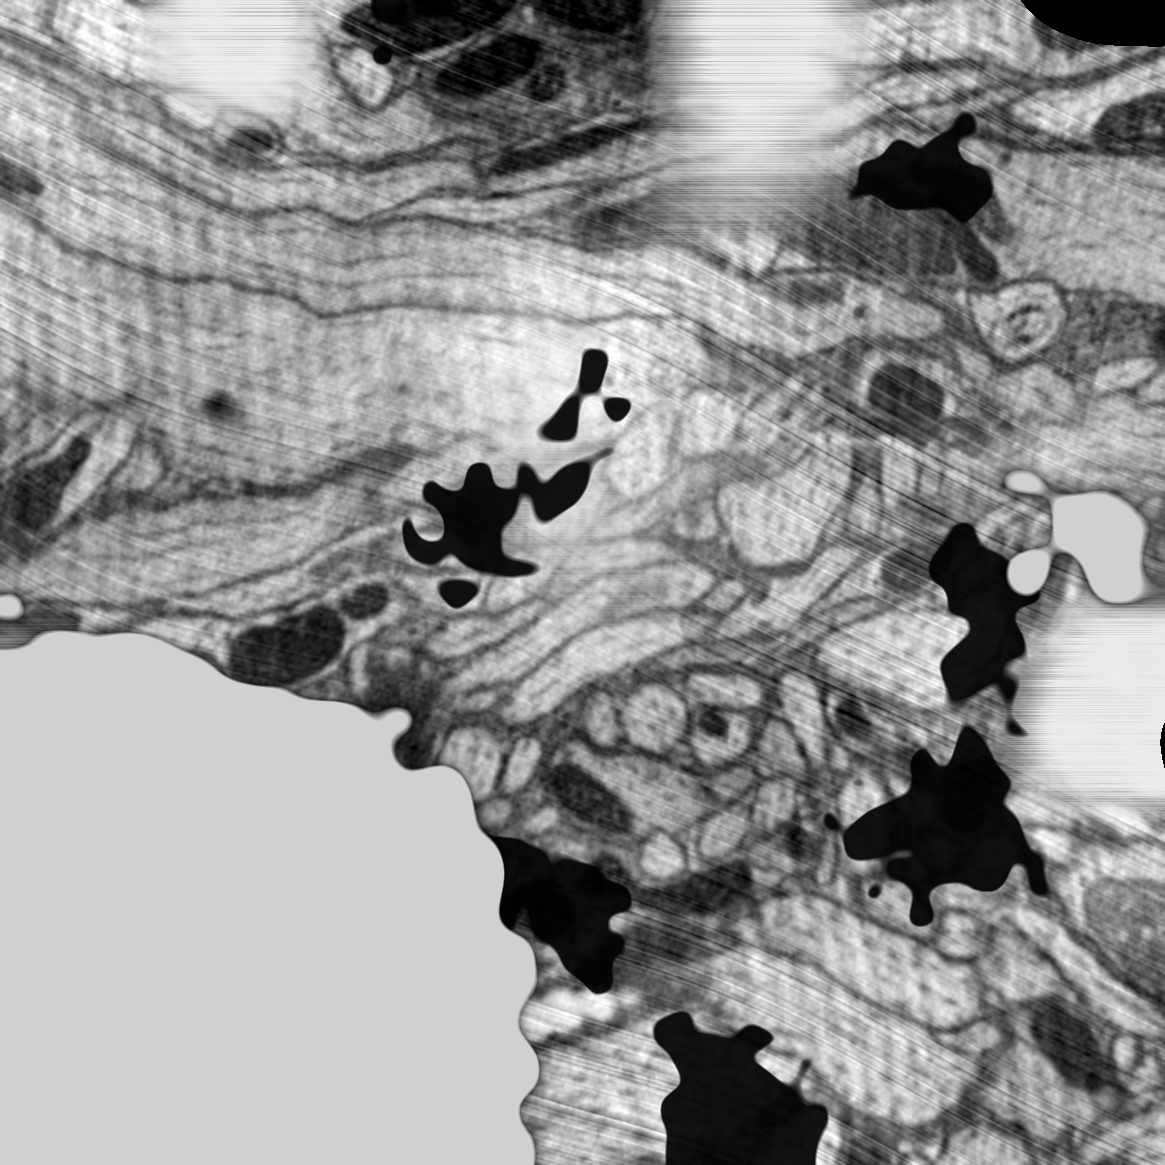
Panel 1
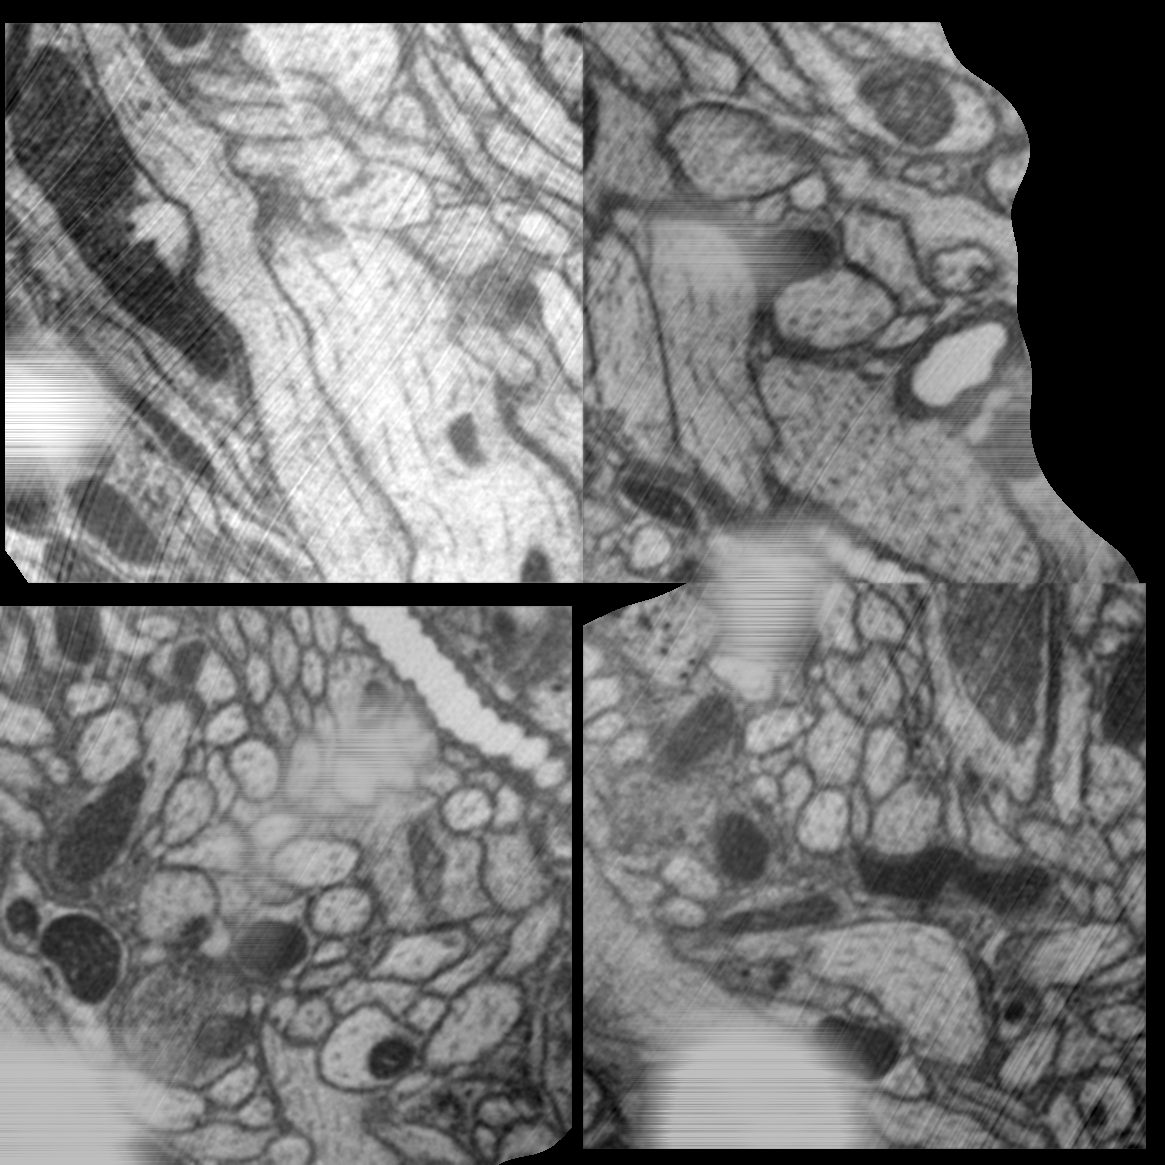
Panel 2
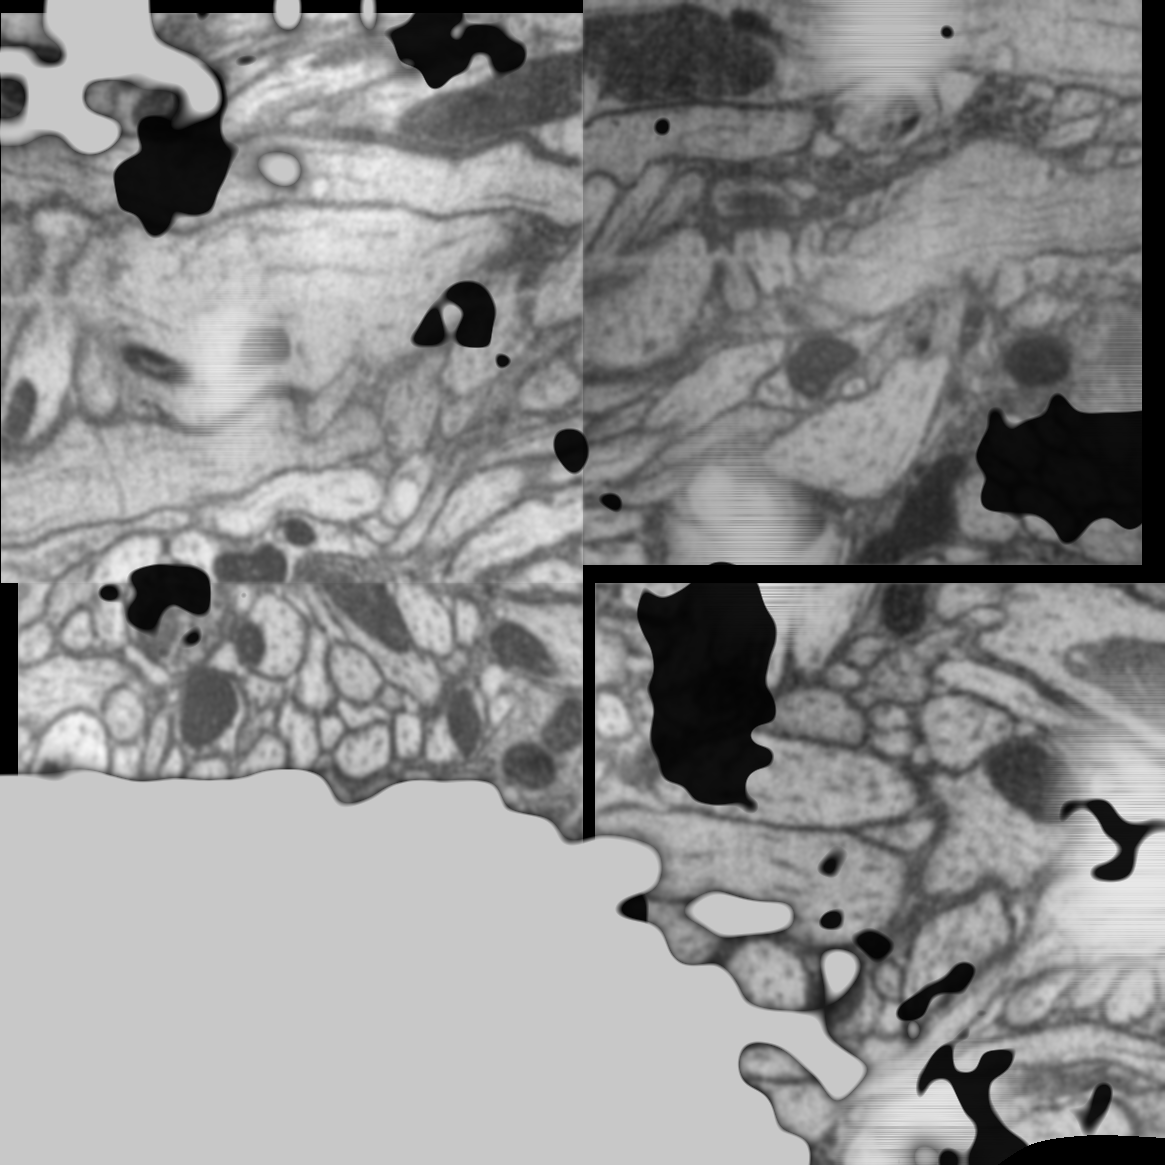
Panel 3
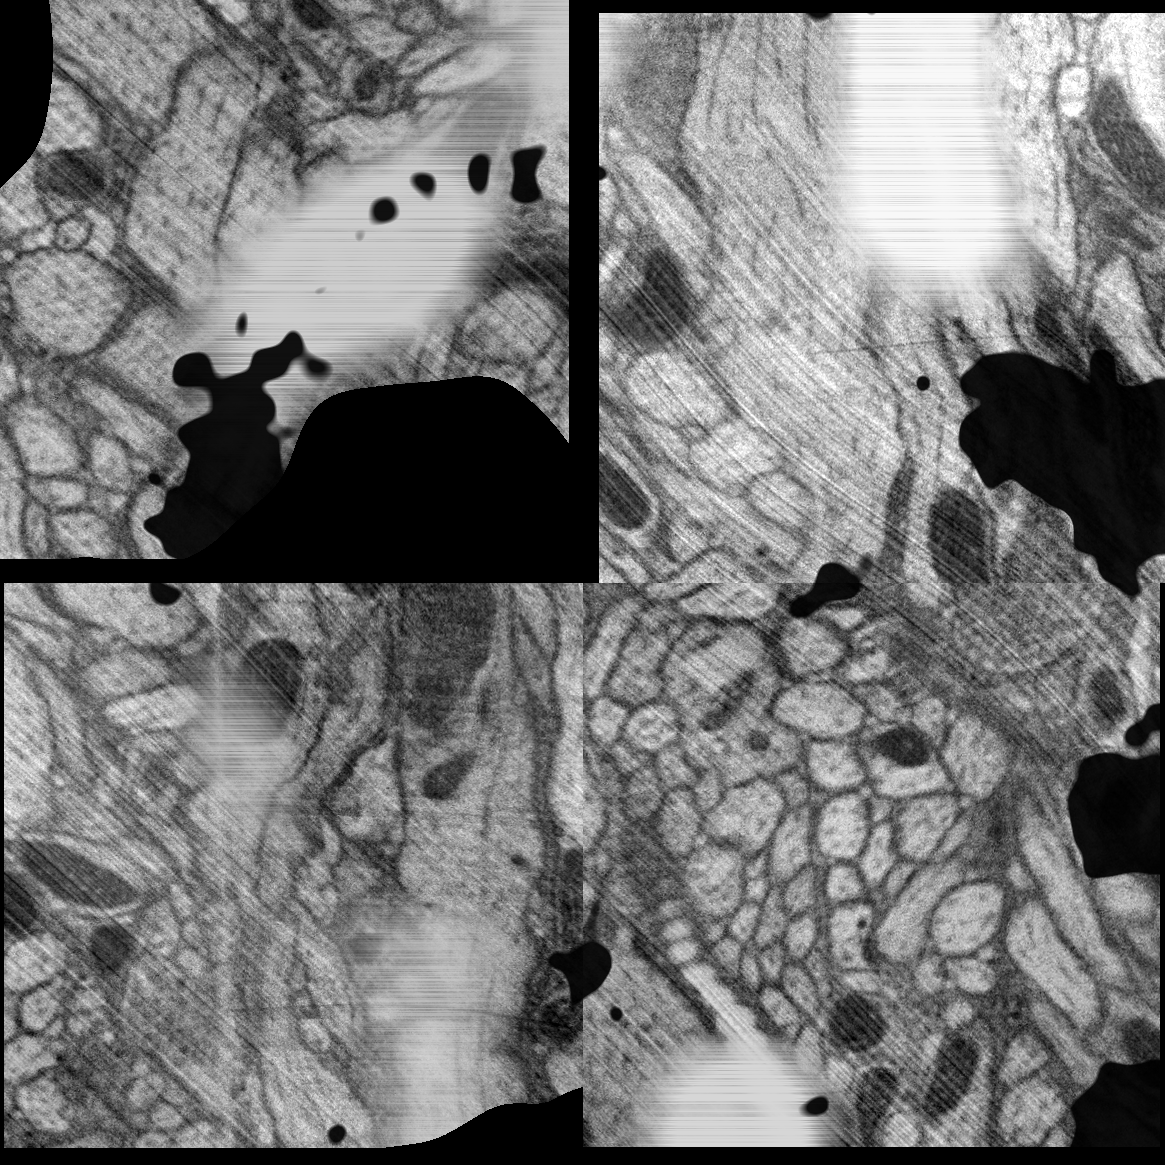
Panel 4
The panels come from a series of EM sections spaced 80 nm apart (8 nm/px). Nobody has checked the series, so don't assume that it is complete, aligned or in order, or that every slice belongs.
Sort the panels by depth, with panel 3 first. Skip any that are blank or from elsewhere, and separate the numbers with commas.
3, 2, 1, 4

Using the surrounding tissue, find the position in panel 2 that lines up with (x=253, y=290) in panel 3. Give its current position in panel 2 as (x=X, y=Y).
(x=427, y=471)

